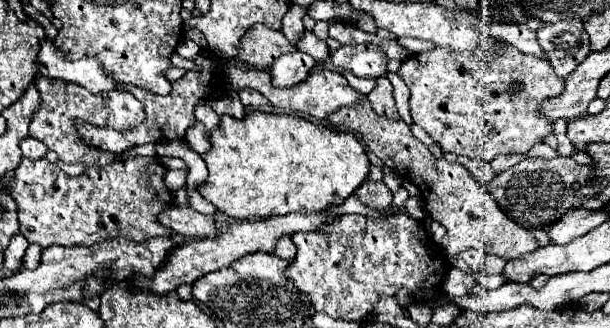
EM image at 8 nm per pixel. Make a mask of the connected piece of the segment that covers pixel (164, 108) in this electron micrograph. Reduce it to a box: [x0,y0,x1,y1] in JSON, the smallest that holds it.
[76,53,225,153]

